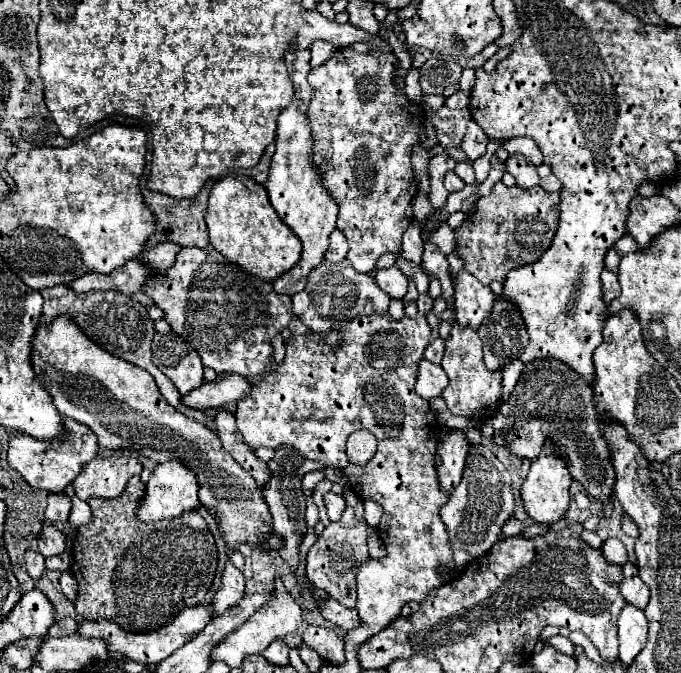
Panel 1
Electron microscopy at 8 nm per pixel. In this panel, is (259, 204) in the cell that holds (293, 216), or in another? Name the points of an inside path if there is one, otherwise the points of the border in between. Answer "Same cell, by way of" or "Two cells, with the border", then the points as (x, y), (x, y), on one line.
Two cells, with the border (263, 182), (274, 210), (292, 229), (292, 232), (298, 236), (303, 246), (298, 264), (291, 270), (288, 270), (283, 276), (276, 278), (273, 283)

